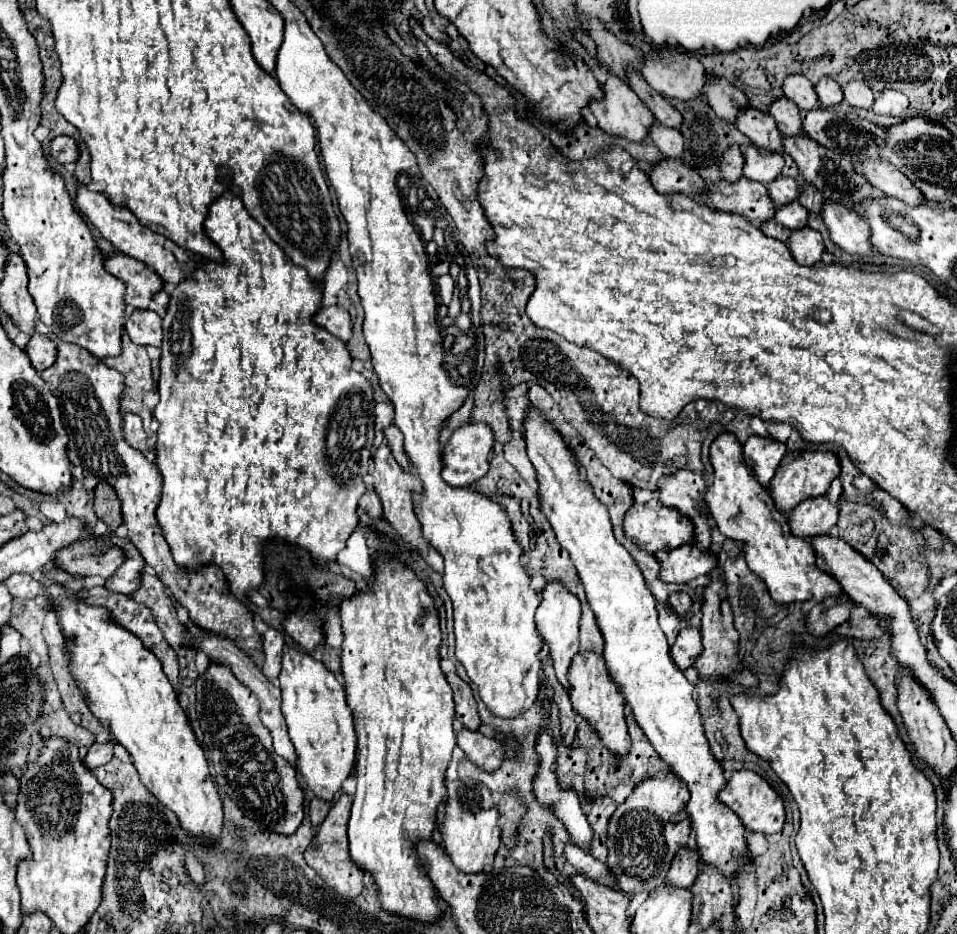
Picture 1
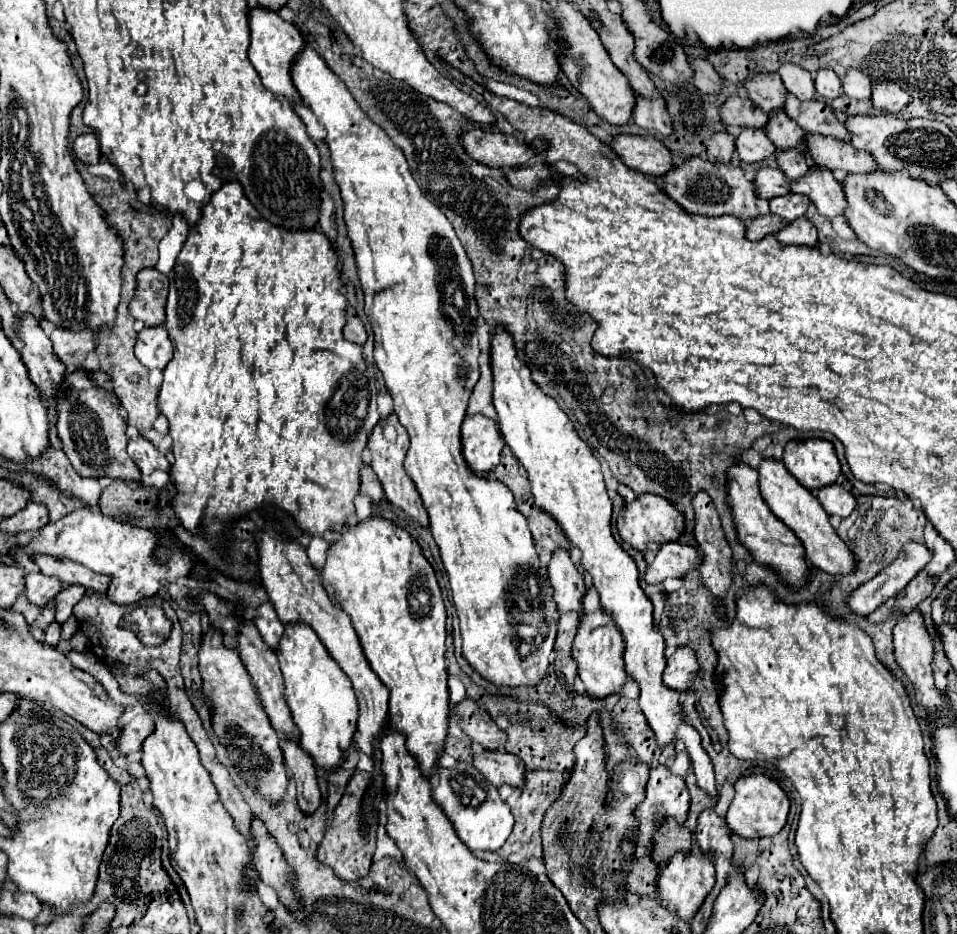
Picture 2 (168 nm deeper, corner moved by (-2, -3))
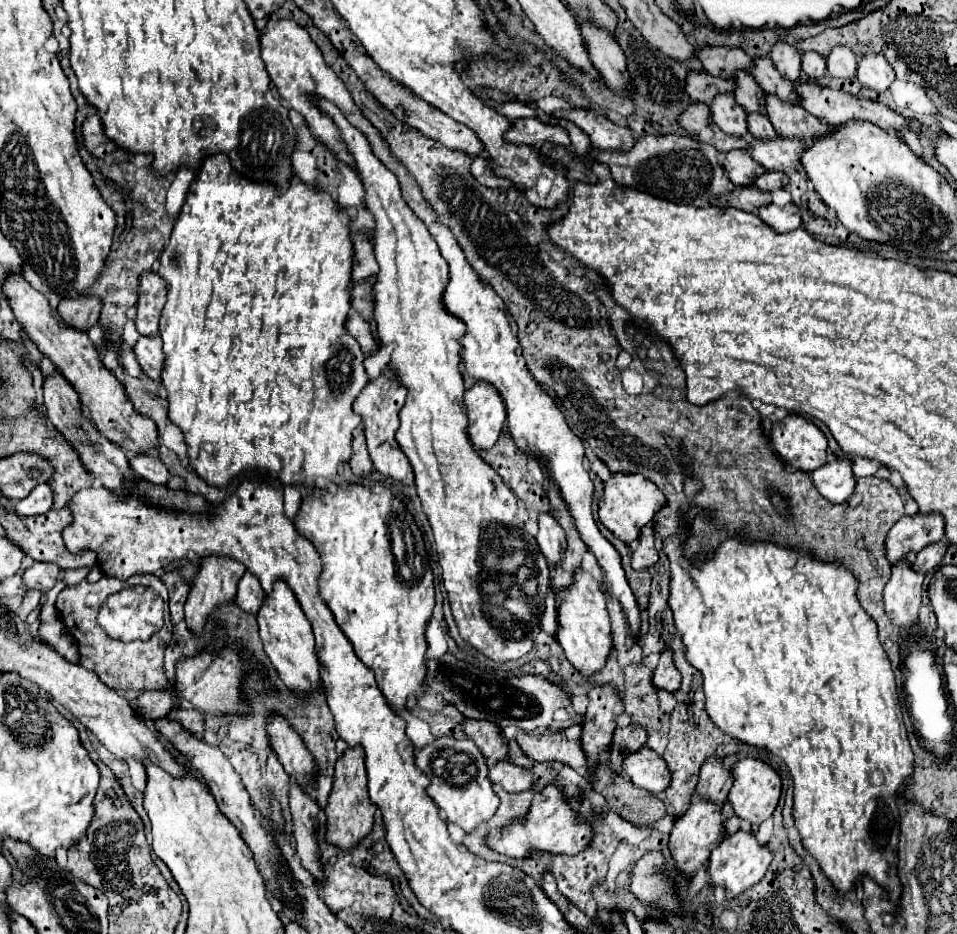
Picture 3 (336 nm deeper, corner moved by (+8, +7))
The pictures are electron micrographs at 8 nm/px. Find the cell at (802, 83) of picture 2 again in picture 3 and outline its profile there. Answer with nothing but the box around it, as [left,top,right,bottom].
[770,42,802,82]

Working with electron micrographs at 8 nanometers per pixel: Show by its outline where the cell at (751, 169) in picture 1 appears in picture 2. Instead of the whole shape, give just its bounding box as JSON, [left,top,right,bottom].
[736,126,776,162]

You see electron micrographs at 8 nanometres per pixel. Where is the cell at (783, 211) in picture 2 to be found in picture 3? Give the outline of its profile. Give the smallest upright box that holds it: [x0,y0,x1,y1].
[754,172,788,192]

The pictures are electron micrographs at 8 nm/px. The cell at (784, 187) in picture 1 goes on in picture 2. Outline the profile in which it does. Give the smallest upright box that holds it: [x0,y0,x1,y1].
[754,168,790,200]

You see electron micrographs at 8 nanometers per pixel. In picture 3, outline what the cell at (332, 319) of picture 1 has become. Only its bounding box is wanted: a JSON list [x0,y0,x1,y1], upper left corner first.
[346,312,378,352]

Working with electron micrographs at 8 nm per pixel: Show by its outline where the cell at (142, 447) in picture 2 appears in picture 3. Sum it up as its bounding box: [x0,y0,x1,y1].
[130,452,168,484]

